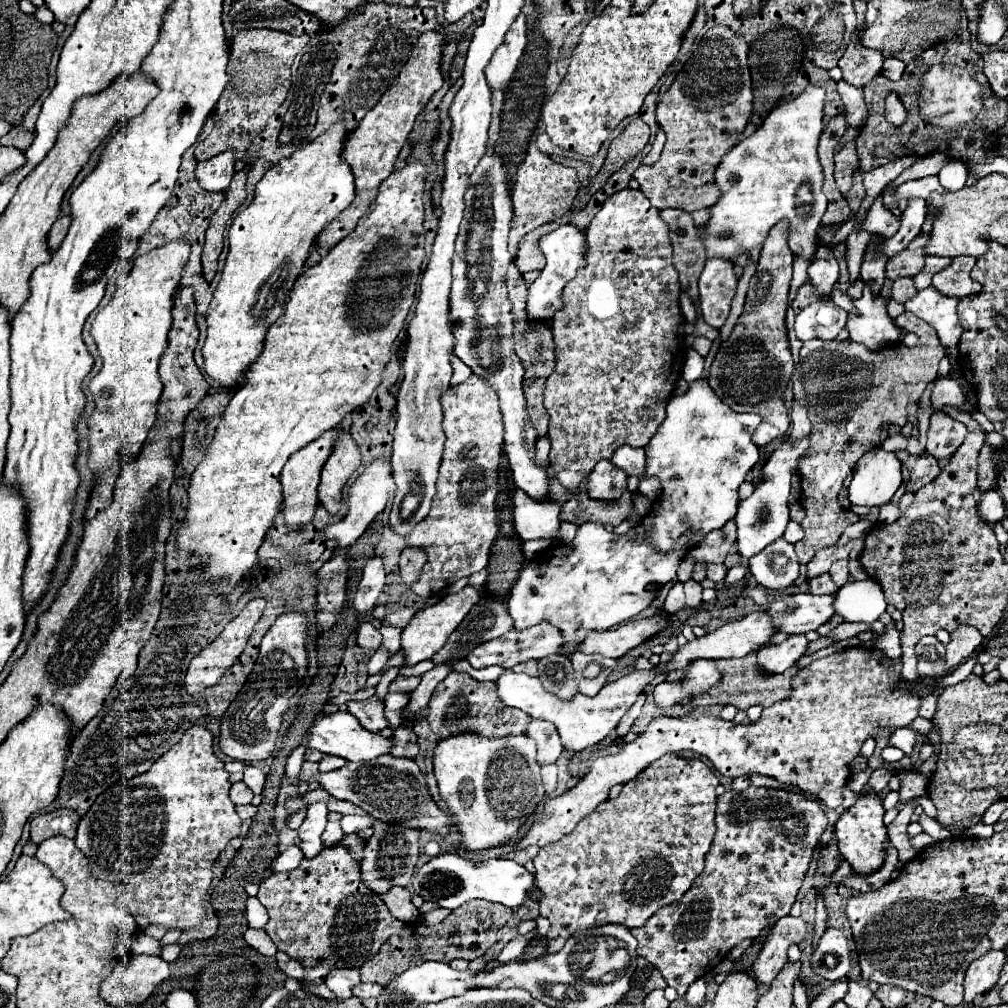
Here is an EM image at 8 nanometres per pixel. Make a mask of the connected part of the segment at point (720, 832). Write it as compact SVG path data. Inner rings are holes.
M750 785L740 793L726 791L720 795L716 809L716 835L706 855L704 871L694 879L692 887L678 903L664 905L664 909L652 915L644 927L632 929L632 935L638 941L638 955L650 961L678 995L684 995L688 985L710 973L732 947L744 939L756 939L764 927L772 927L780 917L790 913L826 823L828 819L820 801L806 799L794 791Z

